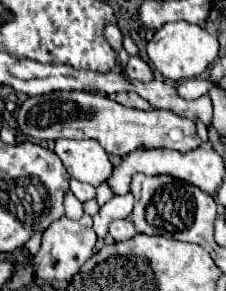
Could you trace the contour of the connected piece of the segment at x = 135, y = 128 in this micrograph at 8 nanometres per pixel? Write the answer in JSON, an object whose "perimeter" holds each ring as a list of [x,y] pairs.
{"perimeter":[[[72,90],[68,94],[42,94],[36,98],[26,98],[16,110],[18,130],[36,140],[58,140],[58,138],[94,138],[102,144],[108,154],[124,156],[136,150],[140,144],[146,148],[174,148],[180,152],[202,146],[196,132],[196,124],[188,118],[180,118],[168,110],[136,110],[112,102],[108,96],[98,96],[92,92]]]}

